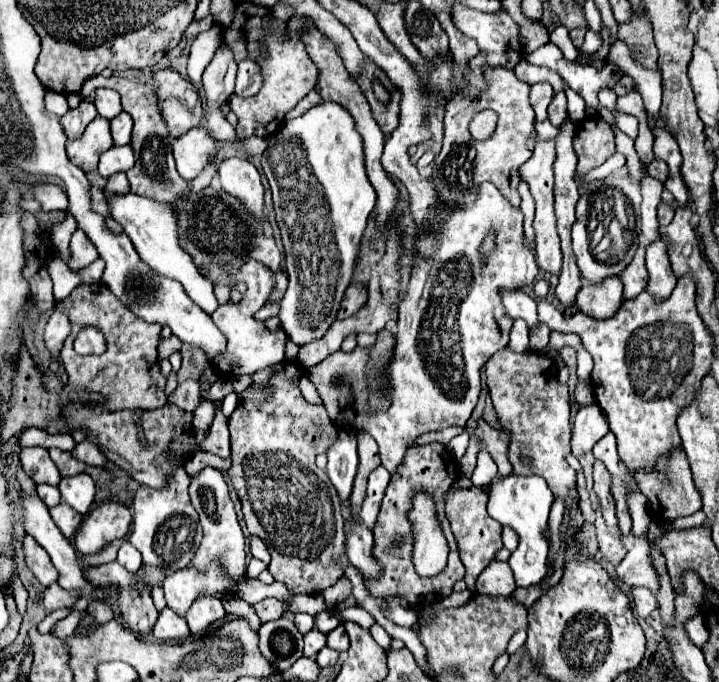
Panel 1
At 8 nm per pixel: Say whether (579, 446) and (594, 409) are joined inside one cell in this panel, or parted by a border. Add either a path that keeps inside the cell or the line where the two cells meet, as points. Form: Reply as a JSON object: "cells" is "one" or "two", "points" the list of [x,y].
{"cells":"one","points":[[586,428]]}

